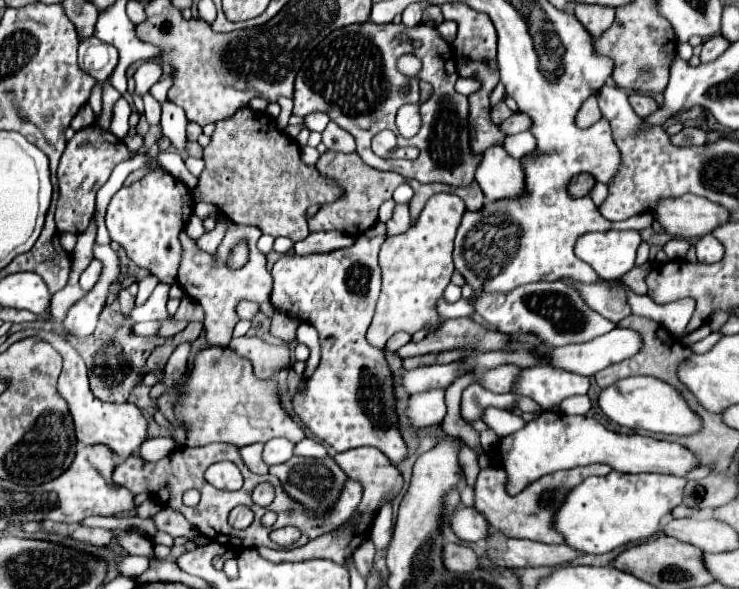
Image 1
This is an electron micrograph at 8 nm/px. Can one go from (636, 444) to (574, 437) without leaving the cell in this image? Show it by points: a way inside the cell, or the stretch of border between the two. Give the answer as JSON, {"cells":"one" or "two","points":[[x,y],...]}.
{"cells":"one","points":[[605,444]]}

